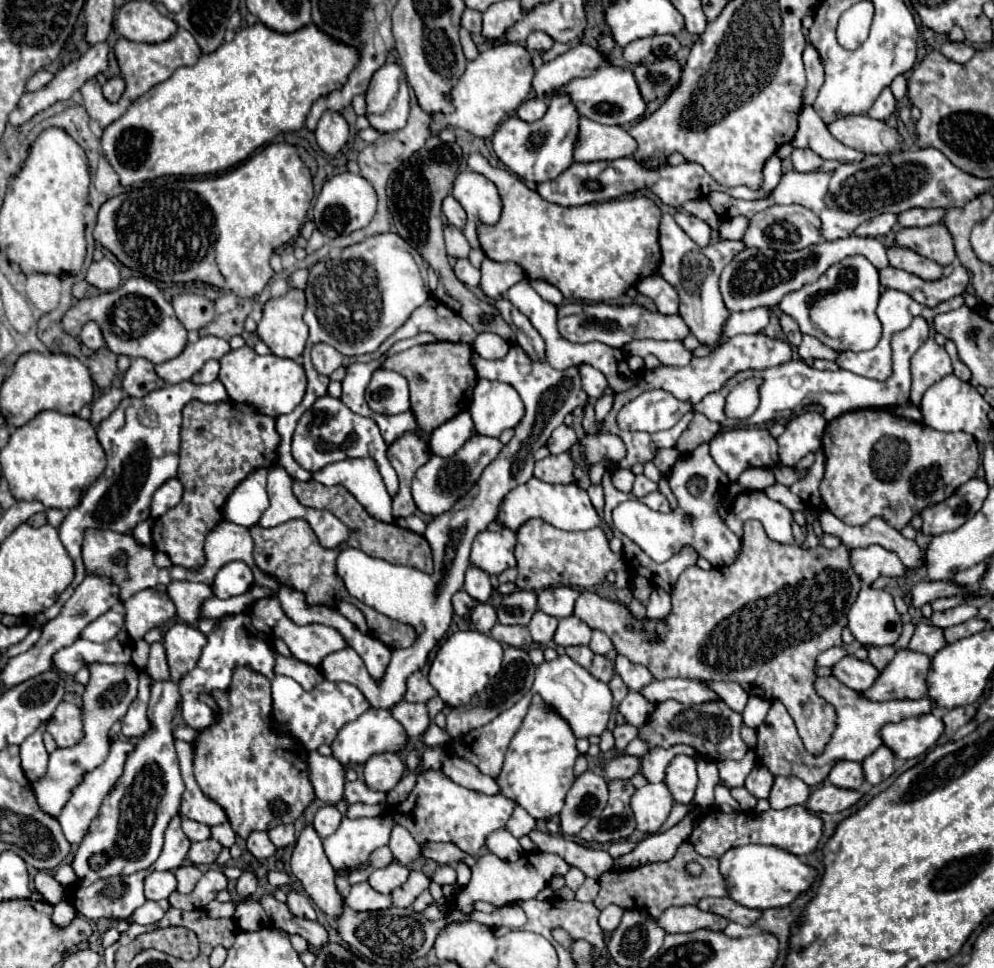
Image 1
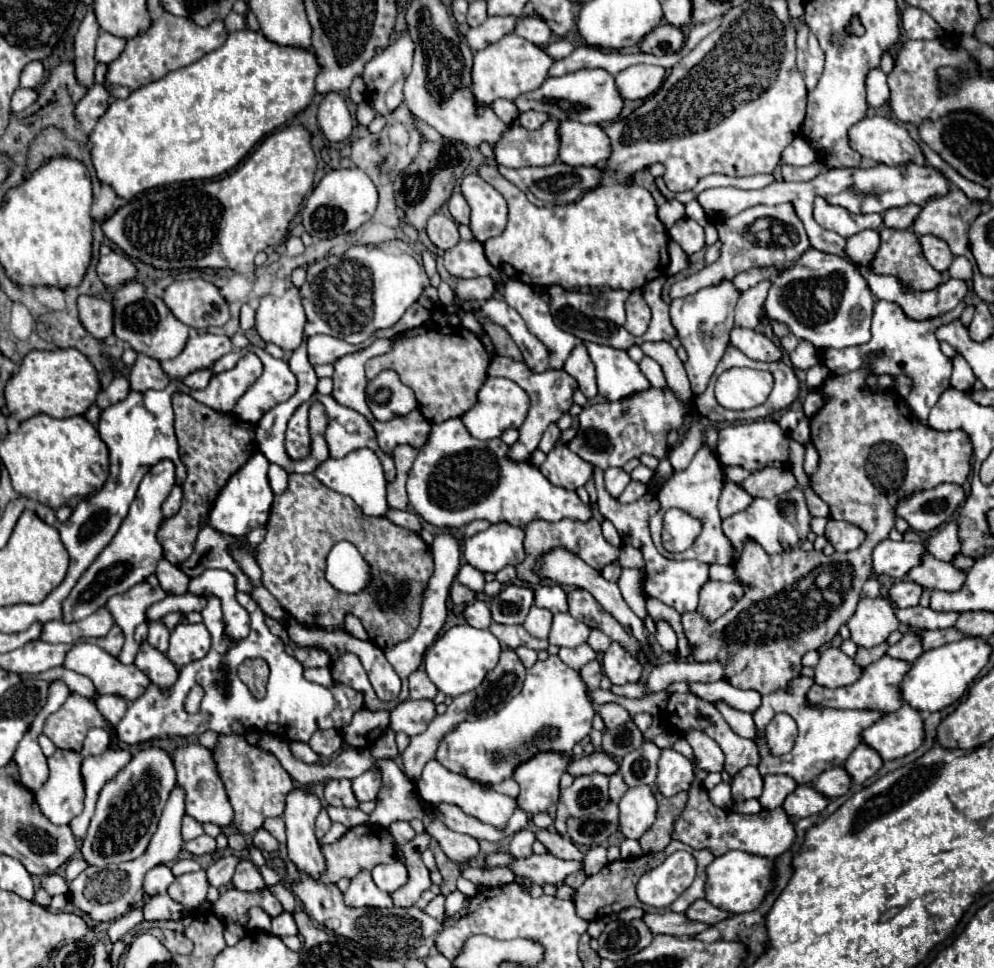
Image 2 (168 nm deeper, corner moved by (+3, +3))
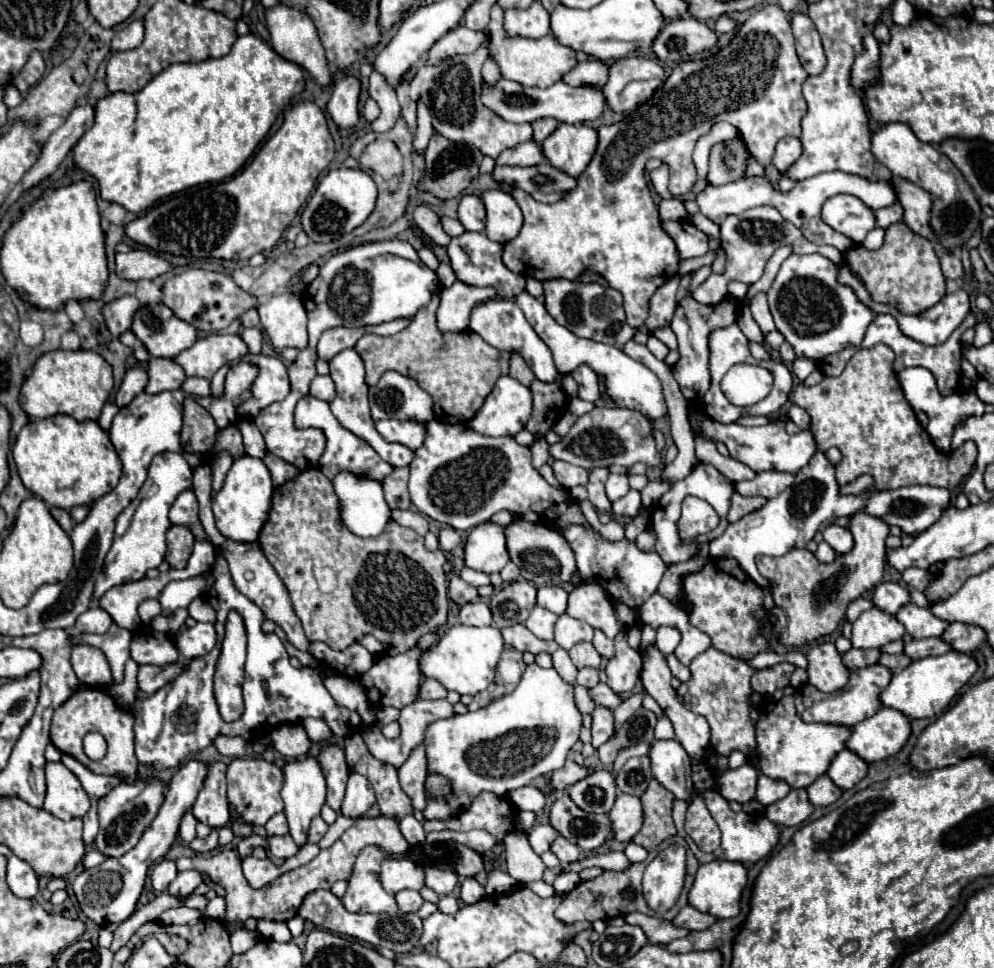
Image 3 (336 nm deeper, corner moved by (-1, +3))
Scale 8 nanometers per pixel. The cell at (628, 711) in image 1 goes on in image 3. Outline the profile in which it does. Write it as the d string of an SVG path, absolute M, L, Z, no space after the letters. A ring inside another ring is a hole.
M596 707L592 711L592 747L598 749L602 743L606 743L612 737L612 731L614 731L612 711Z

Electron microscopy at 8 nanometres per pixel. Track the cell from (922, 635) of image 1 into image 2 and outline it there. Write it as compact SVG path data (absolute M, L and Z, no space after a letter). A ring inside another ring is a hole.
M908 631L896 645L892 645L888 649L890 657L904 659L904 661L910 661L910 663L914 663L922 653L924 653L924 647L922 647L922 641L920 641L916 631Z

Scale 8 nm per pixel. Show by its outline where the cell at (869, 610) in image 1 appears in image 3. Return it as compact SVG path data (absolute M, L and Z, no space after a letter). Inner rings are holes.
M868 609L852 623L850 643L856 649L880 649L890 641L898 641L904 635L904 627L894 615L882 613L880 609Z

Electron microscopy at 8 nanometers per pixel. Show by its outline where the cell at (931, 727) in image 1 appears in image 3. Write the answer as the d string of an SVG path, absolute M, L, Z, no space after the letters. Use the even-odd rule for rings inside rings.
M882 707L876 715L852 727L846 749L856 753L866 763L882 761L902 749L910 737L910 719L894 709Z

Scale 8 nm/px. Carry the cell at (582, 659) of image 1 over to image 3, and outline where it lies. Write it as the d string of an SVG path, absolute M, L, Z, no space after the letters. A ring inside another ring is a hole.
M578 643L570 649L570 659L572 663L582 669L582 667L600 667L600 661L602 657L598 655L598 651L594 649L592 643Z

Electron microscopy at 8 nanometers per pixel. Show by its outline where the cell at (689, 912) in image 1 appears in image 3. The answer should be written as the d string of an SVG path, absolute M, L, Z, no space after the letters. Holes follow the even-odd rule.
M628 913L628 915L624 915L624 921L628 925L638 925L646 933L648 943L652 943L652 945L666 945L674 939L688 935L686 929L678 929L670 921L648 917L644 913Z

